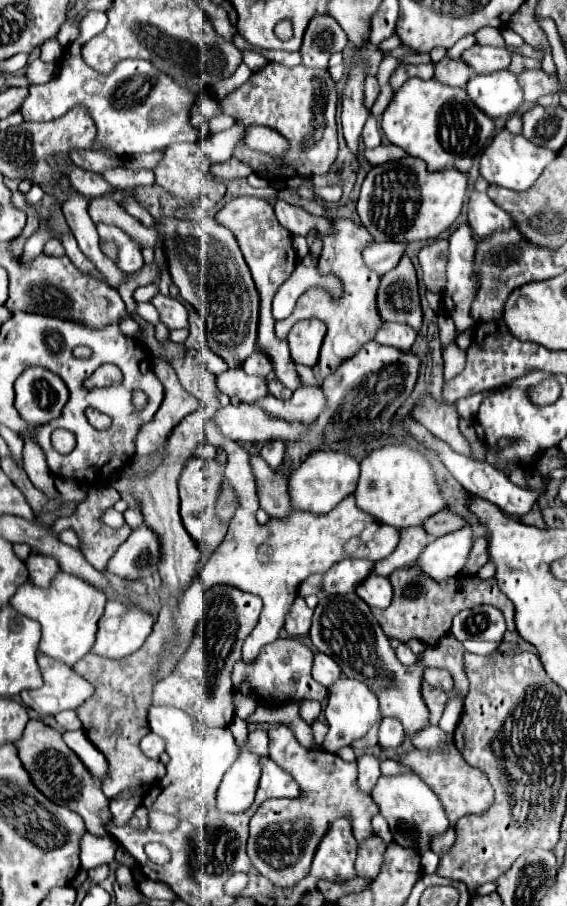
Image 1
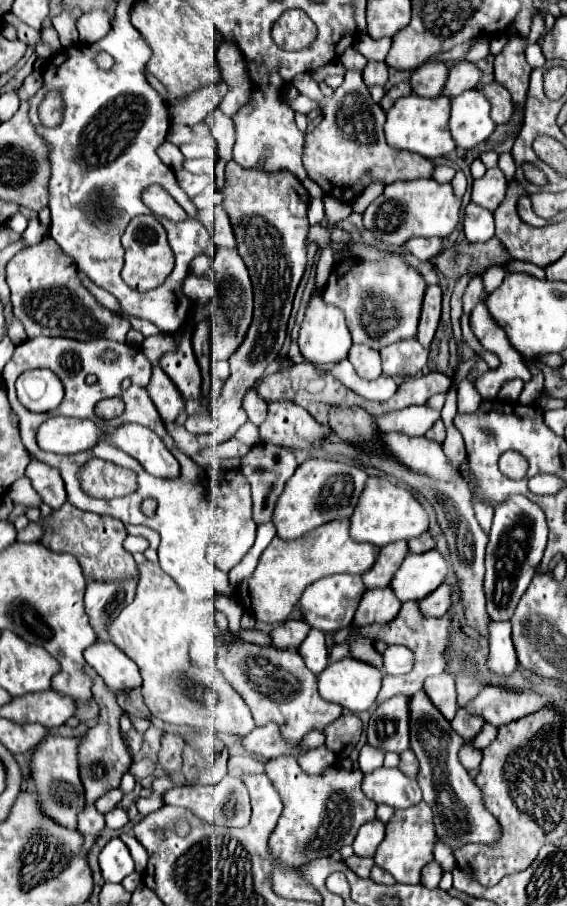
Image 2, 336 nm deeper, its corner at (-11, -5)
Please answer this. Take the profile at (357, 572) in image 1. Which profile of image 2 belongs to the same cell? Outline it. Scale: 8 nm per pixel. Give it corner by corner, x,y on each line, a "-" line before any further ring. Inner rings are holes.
330,575
330,577
324,577
316,583
312,583
302,599
300,599
300,605
302,605
302,613
304,613
304,621
310,623
310,627
316,627
316,629
322,629
324,633
336,633
338,629
344,629
352,623
354,619
354,611
364,595
366,587
364,587
364,581
362,581
362,575

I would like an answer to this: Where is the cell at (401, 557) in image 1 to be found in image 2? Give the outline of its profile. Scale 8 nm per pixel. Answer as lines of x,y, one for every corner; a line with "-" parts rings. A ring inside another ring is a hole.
396,541
396,543
390,543
390,545
382,547
374,567
368,573
364,573
366,589
388,587
394,573
398,571
402,561
406,559
406,555
408,555
408,543
406,541

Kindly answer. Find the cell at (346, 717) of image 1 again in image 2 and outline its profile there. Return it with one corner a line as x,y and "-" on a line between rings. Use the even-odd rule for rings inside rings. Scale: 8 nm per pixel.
344,657
338,663
330,663
328,669
318,675
318,691
322,699
340,703
350,713
360,715
374,705
380,681
382,671
352,657

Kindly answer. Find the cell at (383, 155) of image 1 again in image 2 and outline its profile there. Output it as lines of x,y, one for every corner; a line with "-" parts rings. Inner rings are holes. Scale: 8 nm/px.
440,165
440,167
436,167
434,169
434,175
432,175
432,179
434,181
440,181
440,183
450,183
452,181
452,177
454,177
454,169
452,167
446,167
446,165

